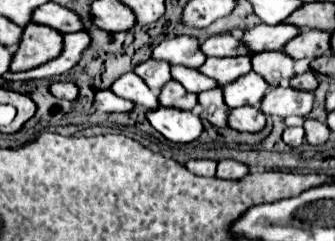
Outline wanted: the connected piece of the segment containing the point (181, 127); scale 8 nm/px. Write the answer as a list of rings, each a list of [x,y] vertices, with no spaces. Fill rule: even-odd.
[[[158,107],[146,111],[146,119],[158,133],[162,133],[168,141],[174,143],[190,143],[202,133],[202,121],[200,117],[192,115],[192,111],[182,111],[176,107]]]

